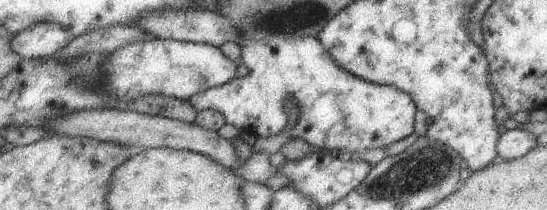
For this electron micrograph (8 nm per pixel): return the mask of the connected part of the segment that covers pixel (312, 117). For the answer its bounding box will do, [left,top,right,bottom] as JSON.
[187,35,417,153]

